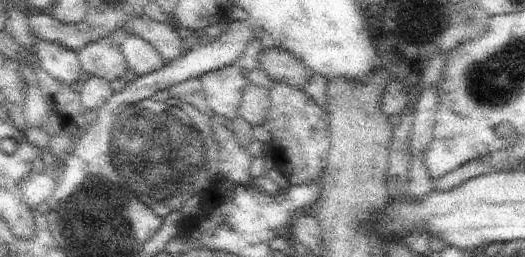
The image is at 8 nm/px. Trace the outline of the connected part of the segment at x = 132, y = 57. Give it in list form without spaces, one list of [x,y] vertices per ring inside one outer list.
[[[139,35],[126,36],[120,44],[129,68],[129,77],[142,77],[166,65],[164,58]]]

